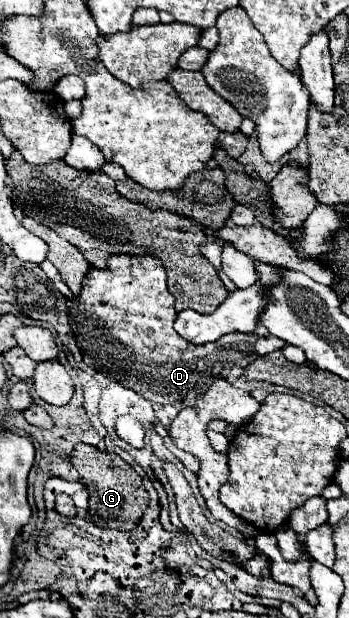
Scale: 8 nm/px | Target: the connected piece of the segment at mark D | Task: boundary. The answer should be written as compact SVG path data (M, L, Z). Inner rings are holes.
M111 256L107 264L109 264L109 270L95 268L85 276L81 294L75 296L73 304L69 304L69 316L71 316L69 320L75 332L77 346L81 348L83 362L87 366L131 388L133 392L141 394L143 398L155 404L167 406L179 400L195 398L195 396L199 398L217 378L229 376L229 372L237 366L237 362L239 362L239 368L245 368L247 364L255 362L259 356L265 356L285 346L285 342L273 336L263 324L257 324L255 332L251 334L231 332L227 336L221 336L215 342L207 342L205 348L187 344L187 340L183 340L173 330L173 322L177 316L175 296L167 290L165 270L161 266L161 260L153 256Z

